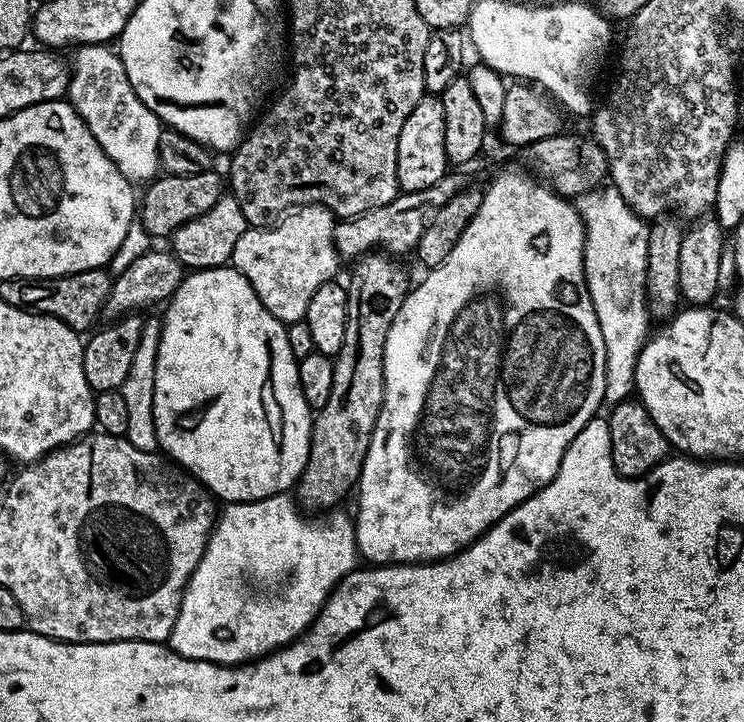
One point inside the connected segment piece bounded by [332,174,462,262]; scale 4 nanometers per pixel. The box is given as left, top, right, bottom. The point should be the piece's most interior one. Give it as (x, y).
(396, 227)

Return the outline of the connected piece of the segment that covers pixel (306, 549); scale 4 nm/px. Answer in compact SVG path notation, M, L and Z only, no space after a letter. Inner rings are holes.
M288 494L265 500L225 503L219 509L216 524L202 554L202 562L198 562L190 582L184 588L184 597L170 637L172 651L185 656L187 660L239 666L266 656L277 648L286 648L298 639L315 622L316 615L340 580L358 568L356 526L349 513L347 516L340 511L329 511L321 515L324 516L321 520L307 520L297 501ZM287 576L292 576L288 588L282 589L280 596L272 596L269 600L264 596L252 596L248 589L247 580L272 588Z

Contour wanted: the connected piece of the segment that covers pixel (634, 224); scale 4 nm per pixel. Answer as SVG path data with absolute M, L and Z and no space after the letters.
M614 186L597 187L579 197L584 219L584 281L598 314L602 342L606 346L605 409L629 399L636 387L636 363L644 341L650 335L646 286L648 229L645 217L632 209Z

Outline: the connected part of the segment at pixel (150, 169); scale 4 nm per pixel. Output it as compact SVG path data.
M81 44L70 59L66 99L86 122L90 134L118 170L133 182L148 182L161 171L158 142L160 119L134 94L119 51L102 44Z

